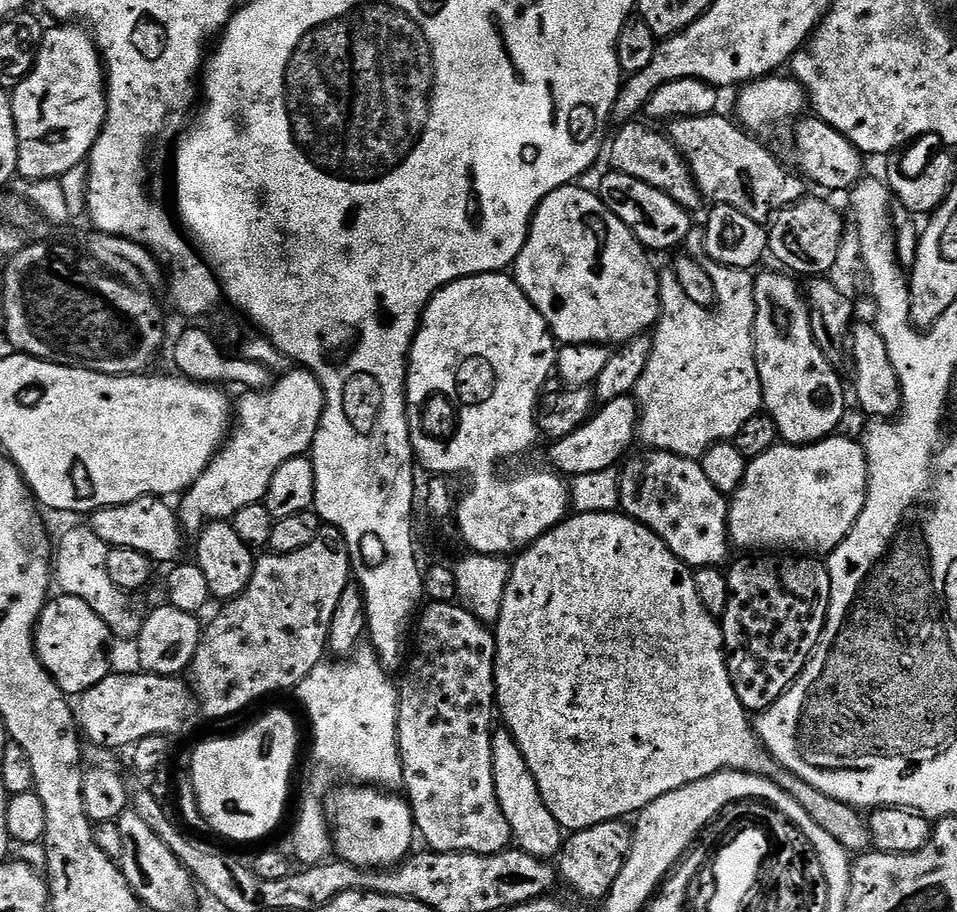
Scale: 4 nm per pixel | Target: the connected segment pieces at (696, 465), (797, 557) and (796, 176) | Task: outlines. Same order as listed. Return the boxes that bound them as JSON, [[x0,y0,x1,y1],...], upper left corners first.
[[618,450,730,570],[722,554,832,714],[666,114,806,222]]

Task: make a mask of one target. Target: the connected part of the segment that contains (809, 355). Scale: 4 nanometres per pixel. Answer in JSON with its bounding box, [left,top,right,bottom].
[754,272,844,444]

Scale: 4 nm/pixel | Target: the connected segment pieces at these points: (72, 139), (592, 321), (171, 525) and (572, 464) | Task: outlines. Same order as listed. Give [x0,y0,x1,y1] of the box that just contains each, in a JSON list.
[[10,22,108,182],[514,183,660,346],[90,496,186,566],[548,396,640,478]]

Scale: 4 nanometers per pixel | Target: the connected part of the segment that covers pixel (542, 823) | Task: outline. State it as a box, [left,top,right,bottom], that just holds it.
[492,726,566,861]

